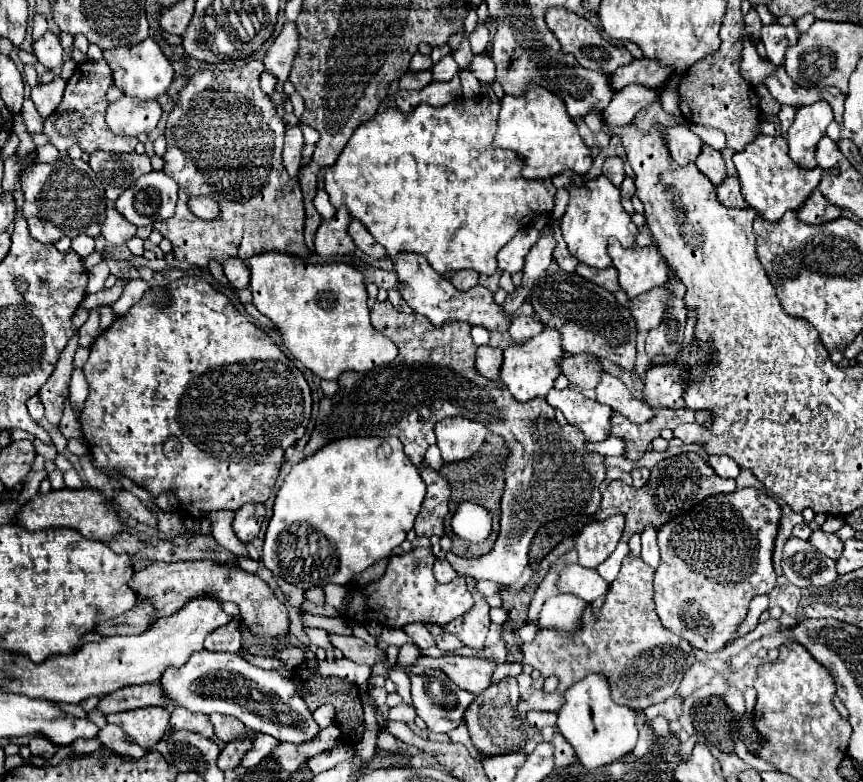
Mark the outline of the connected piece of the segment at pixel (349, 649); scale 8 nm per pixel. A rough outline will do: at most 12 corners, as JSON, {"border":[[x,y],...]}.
{"border":[[328,633],[346,659],[372,667],[384,659],[358,637]]}

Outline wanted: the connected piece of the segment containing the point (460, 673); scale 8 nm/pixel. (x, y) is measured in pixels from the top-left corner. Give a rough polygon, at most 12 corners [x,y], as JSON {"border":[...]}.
{"border":[[420,657],[406,671],[440,667],[460,689],[480,695],[498,667],[492,659]]}

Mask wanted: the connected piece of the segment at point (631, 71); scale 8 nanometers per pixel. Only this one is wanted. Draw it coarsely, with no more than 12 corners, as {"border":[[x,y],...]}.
{"border":[[634,59],[612,73],[612,87],[662,87],[674,69],[656,59]]}

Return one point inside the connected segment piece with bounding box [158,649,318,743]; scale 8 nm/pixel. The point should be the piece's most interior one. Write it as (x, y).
(208, 682)

